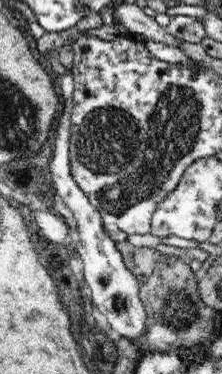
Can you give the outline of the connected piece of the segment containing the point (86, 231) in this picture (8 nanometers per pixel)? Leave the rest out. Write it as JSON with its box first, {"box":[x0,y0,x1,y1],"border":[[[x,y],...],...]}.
{"box":[49,69,147,339],"border":[[[65,69],[65,73],[61,76],[61,90],[63,95],[64,108],[58,122],[58,128],[55,134],[55,144],[52,148],[52,157],[50,159],[49,168],[52,174],[52,182],[54,182],[54,188],[60,195],[63,202],[65,202],[67,208],[71,210],[76,220],[76,232],[79,234],[79,241],[76,242],[76,251],[83,259],[85,280],[89,288],[91,288],[92,302],[101,311],[101,314],[107,318],[109,326],[113,331],[120,334],[122,338],[136,339],[143,333],[144,321],[147,318],[146,308],[140,299],[140,286],[138,285],[137,278],[127,270],[126,264],[124,263],[122,252],[119,252],[118,245],[113,239],[109,237],[109,234],[103,229],[103,221],[101,219],[100,212],[97,208],[90,203],[87,195],[76,186],[75,181],[72,179],[70,171],[70,156],[69,156],[69,141],[72,133],[70,129],[70,118],[72,115],[72,107],[69,107],[67,101],[70,101],[74,94],[74,75],[71,70]]]}

